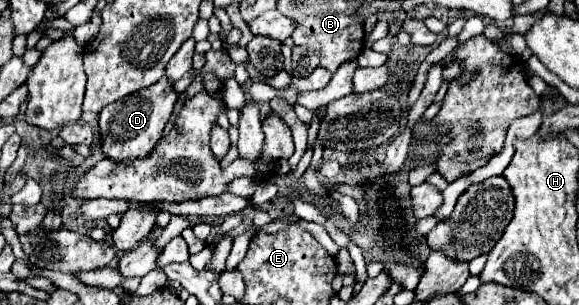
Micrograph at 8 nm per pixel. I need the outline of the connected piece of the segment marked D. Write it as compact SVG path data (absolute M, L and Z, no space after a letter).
M163 77L155 85L107 105L99 115L103 153L109 159L119 159L119 161L131 159L131 157L143 157L151 153L151 149L157 145L157 141L163 135L163 129L173 113L177 99L179 99L179 93L175 93L173 81Z

